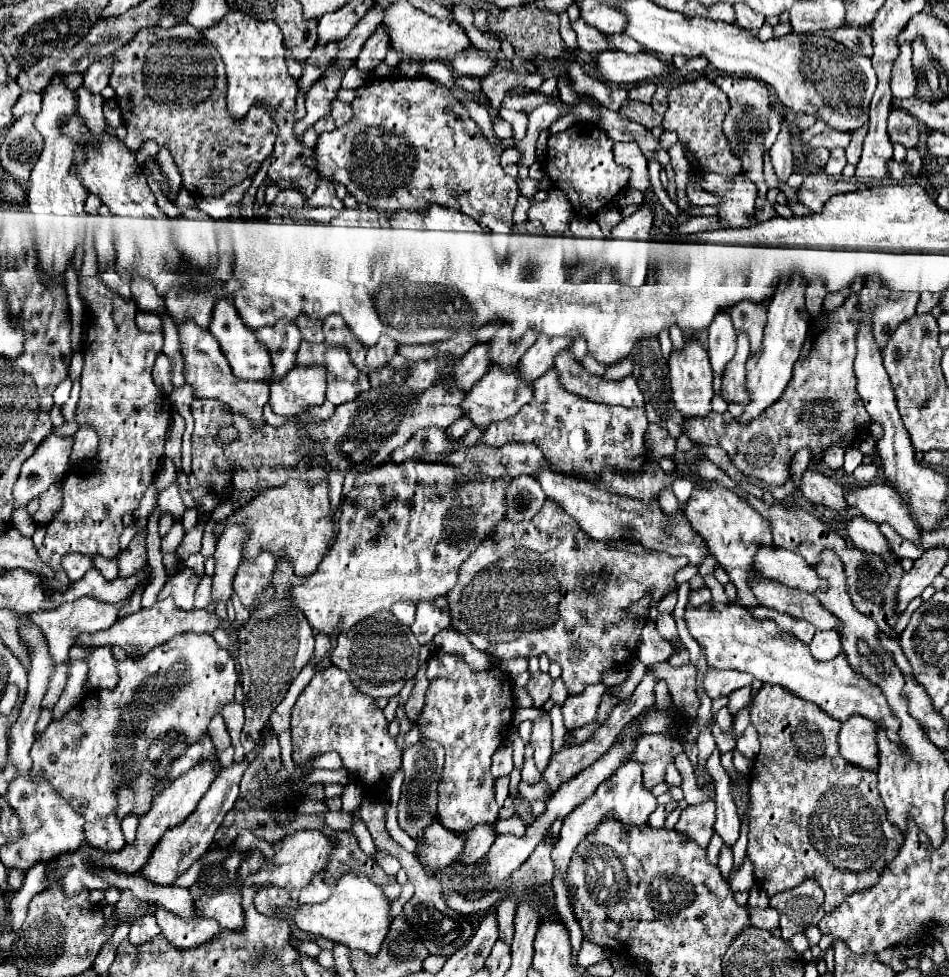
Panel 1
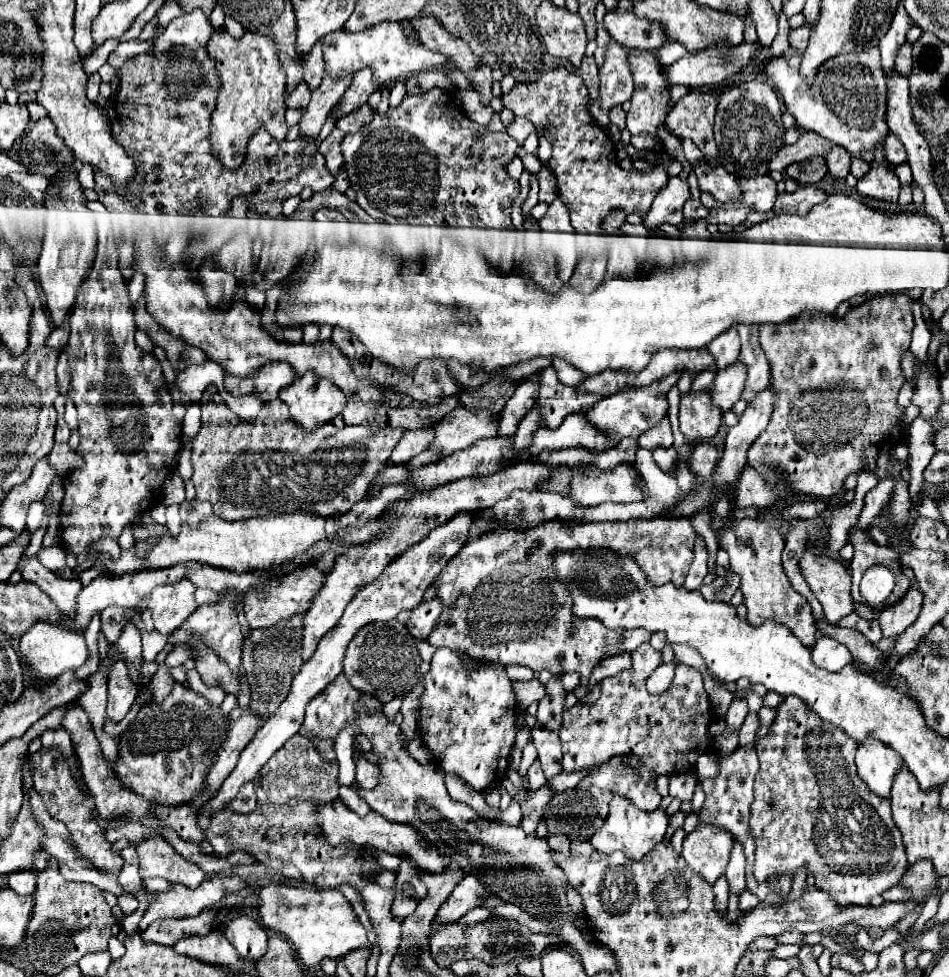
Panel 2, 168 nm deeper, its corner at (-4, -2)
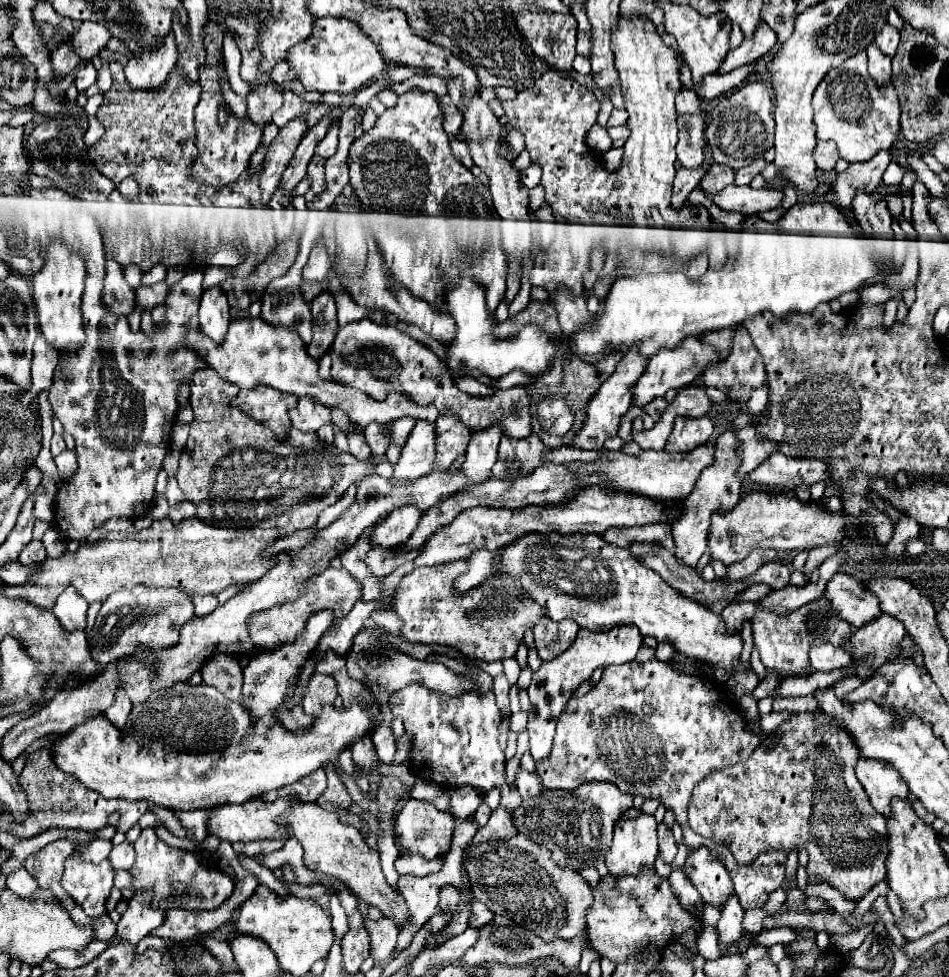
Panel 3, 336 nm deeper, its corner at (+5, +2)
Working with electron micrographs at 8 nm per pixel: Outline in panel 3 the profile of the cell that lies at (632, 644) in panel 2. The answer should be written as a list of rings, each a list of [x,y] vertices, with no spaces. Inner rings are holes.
[[[634,625],[614,627],[610,631],[580,629],[576,641],[562,655],[554,657],[552,661],[544,661],[540,669],[534,671],[532,683],[528,687],[528,695],[532,703],[532,709],[528,713],[528,733],[530,733],[530,753],[534,761],[548,757],[552,749],[558,715],[562,713],[562,709],[566,709],[566,703],[574,695],[574,691],[582,683],[586,683],[598,667],[622,665],[634,661],[640,645],[642,645],[642,635],[638,633],[638,629],[634,629]]]

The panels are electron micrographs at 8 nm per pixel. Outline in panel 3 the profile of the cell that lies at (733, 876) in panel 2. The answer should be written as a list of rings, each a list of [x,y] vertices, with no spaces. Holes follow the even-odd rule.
[[[730,897],[728,903],[722,909],[722,917],[716,925],[716,933],[718,933],[718,941],[720,941],[720,953],[726,955],[730,951],[732,945],[740,943],[748,931],[742,925],[742,917],[744,917],[744,909],[738,903],[738,897]]]

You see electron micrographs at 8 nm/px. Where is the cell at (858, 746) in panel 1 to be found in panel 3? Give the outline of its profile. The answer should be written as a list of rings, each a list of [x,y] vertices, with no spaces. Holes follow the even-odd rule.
[[[860,759],[856,765],[856,775],[866,789],[872,807],[884,817],[890,817],[890,801],[894,797],[908,799],[910,795],[910,791],[906,789],[906,781],[902,781],[898,771],[888,763]]]

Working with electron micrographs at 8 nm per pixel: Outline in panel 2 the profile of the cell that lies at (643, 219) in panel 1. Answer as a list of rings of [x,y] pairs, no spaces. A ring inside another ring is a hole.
[[[671,177],[669,183],[657,193],[649,213],[643,219],[647,229],[657,229],[665,223],[679,225],[683,223],[683,203],[689,199],[689,185],[679,177]]]

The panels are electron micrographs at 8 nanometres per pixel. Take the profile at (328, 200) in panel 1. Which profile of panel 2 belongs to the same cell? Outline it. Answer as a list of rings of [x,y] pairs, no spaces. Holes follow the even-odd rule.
[[[321,207],[315,215],[313,215],[317,221],[345,221],[345,217],[335,211],[335,209],[327,209],[327,207]]]

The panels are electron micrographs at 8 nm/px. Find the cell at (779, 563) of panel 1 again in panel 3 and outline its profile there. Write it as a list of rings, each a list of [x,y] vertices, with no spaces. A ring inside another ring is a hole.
[[[836,573],[830,579],[824,597],[832,601],[832,609],[852,627],[866,625],[866,621],[874,621],[874,617],[882,615],[878,597],[862,587],[858,579],[844,573]]]

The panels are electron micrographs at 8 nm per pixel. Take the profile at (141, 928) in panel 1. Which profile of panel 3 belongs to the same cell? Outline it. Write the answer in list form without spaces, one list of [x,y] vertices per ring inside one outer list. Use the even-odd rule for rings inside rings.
[[[248,875],[246,879],[236,881],[232,897],[226,899],[220,909],[214,911],[184,911],[180,907],[168,909],[164,925],[158,927],[154,935],[182,941],[182,939],[192,939],[196,935],[210,933],[218,929],[222,923],[230,921],[232,913],[242,905],[242,901],[246,901],[256,891],[256,887],[258,887],[258,879],[254,875]]]

